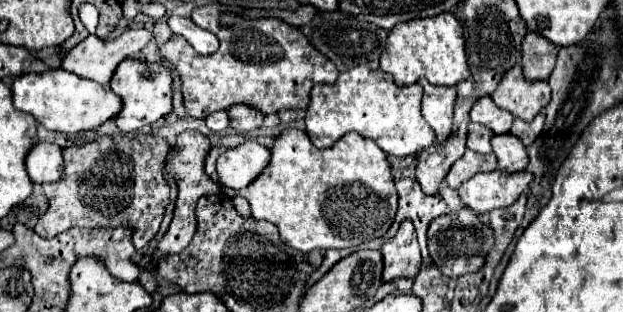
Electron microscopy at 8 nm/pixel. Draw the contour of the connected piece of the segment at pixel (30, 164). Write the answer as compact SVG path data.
M36 143L26 155L26 169L34 183L60 181L64 171L62 149L54 143Z

